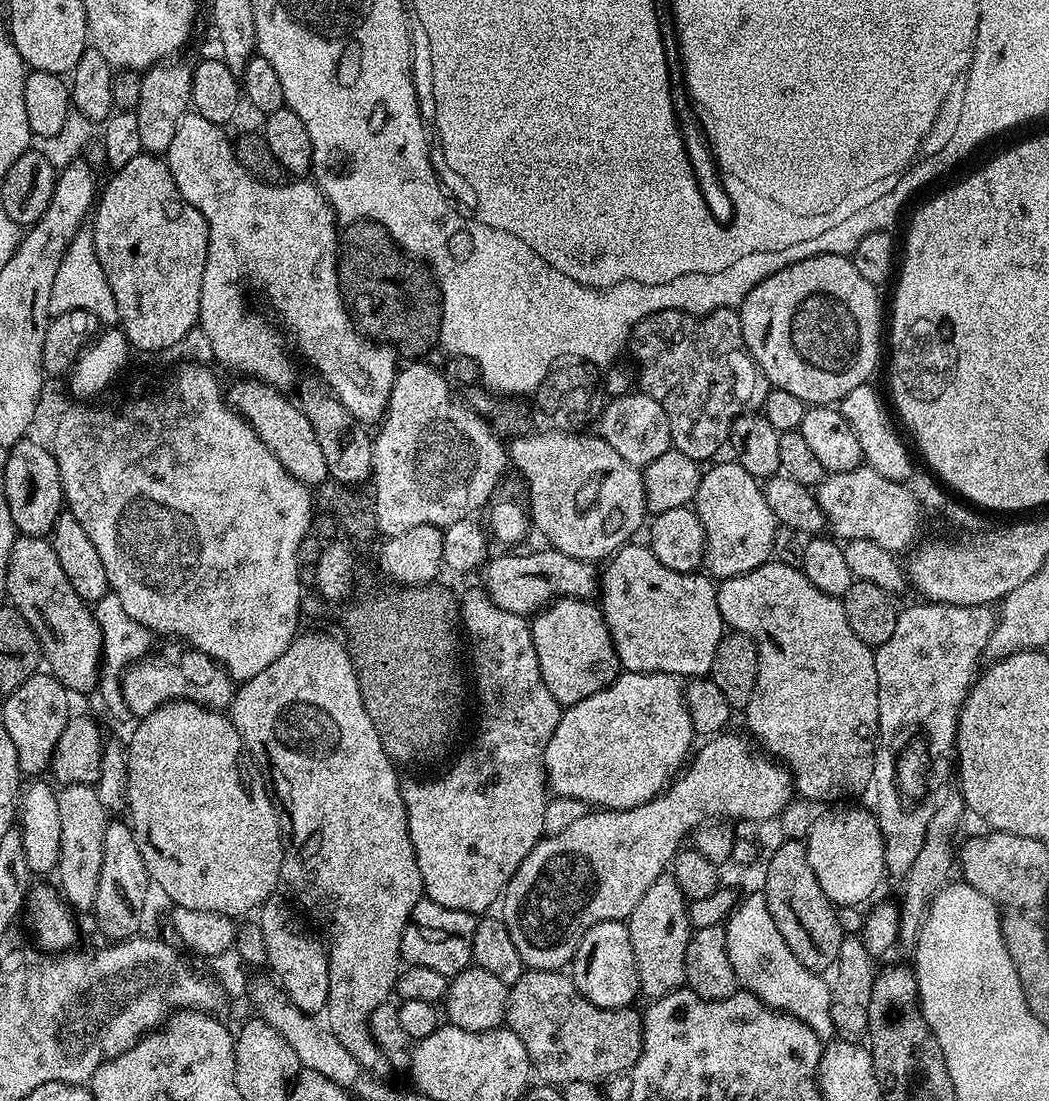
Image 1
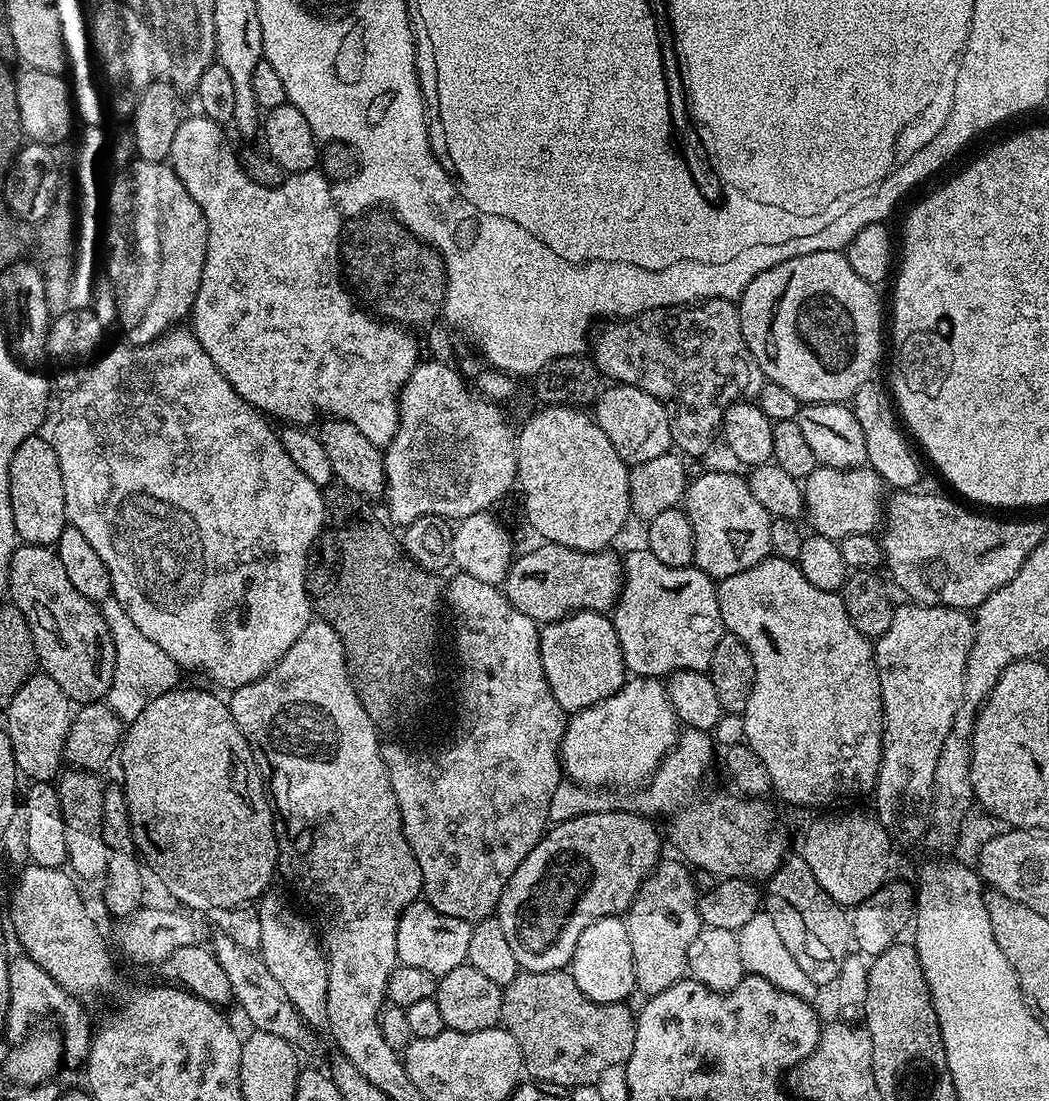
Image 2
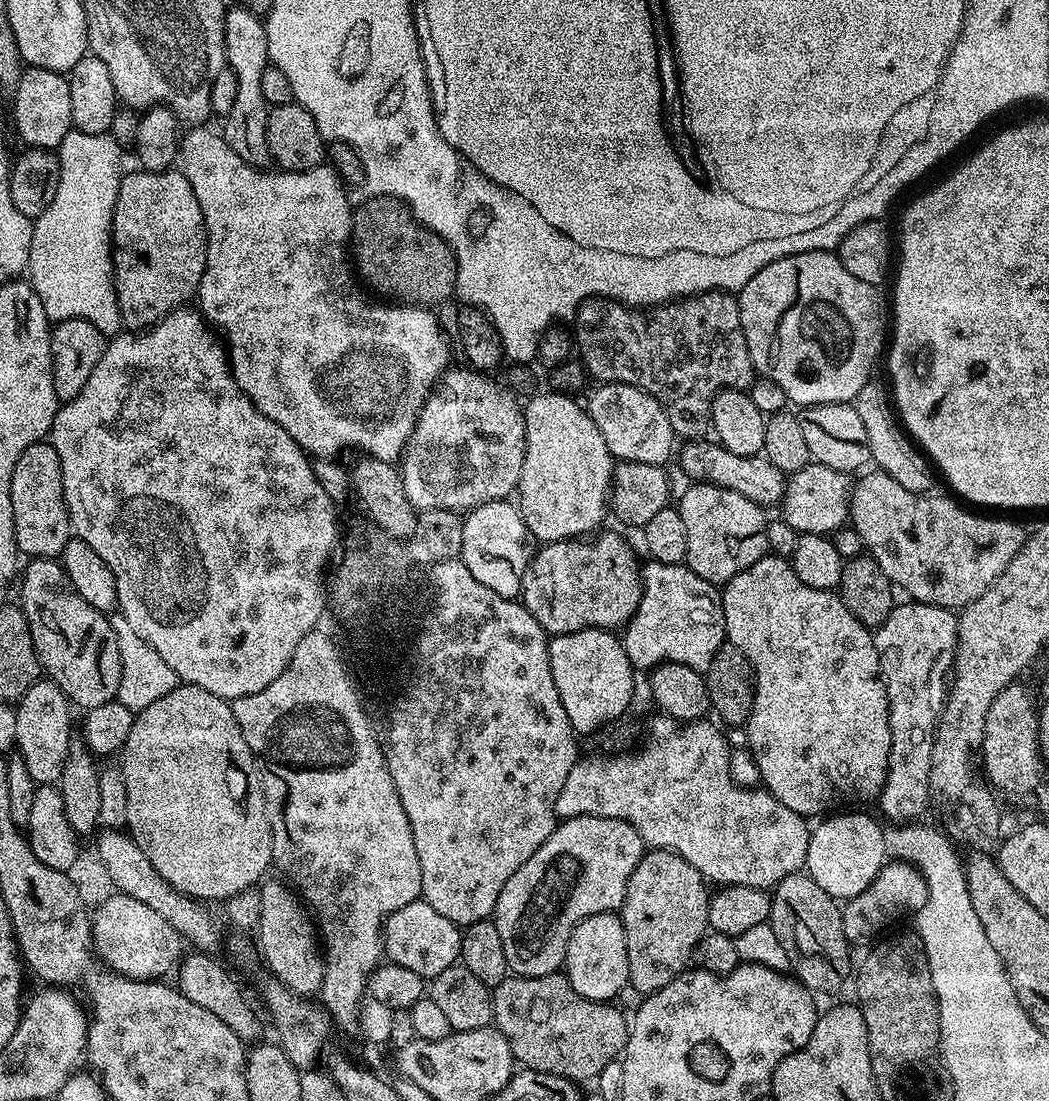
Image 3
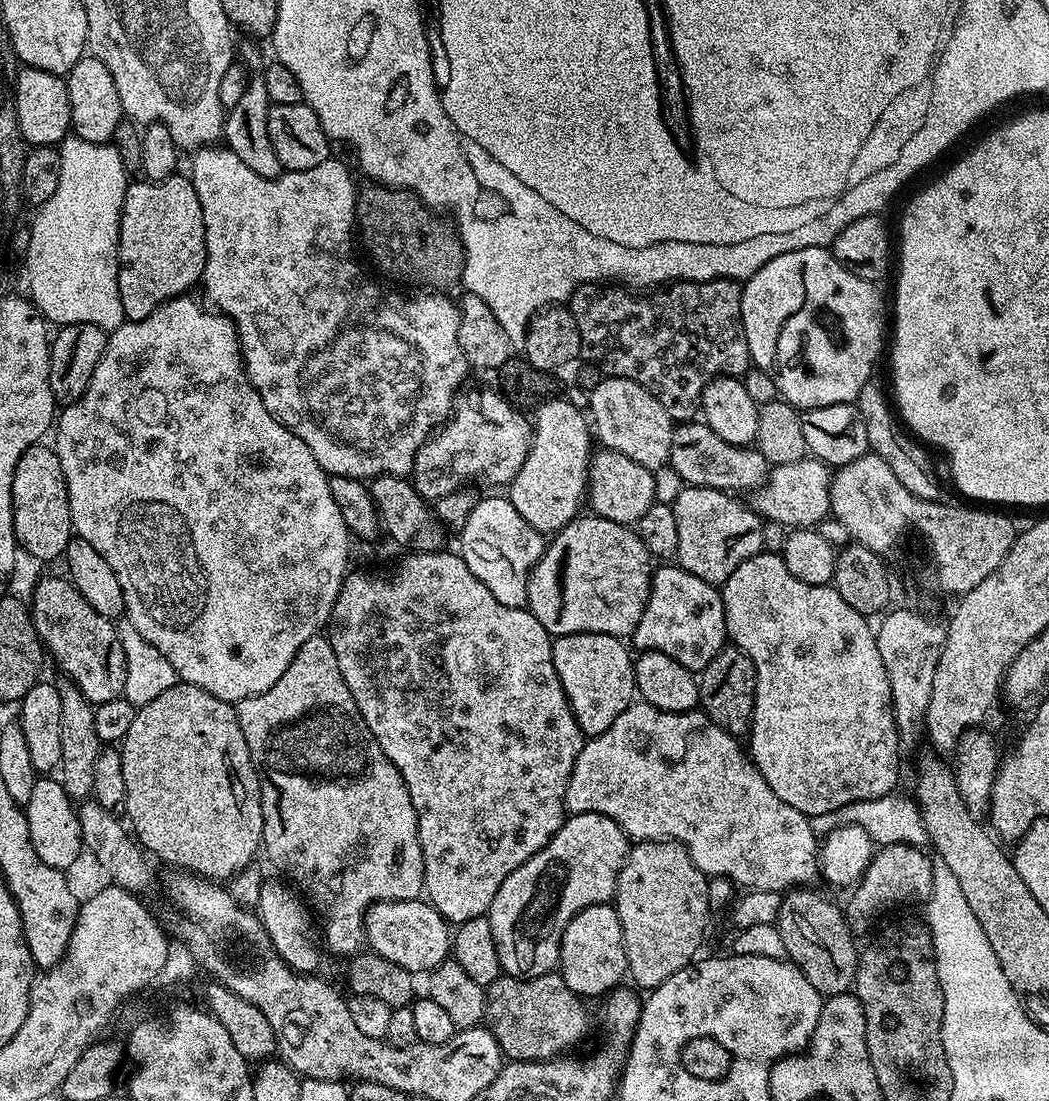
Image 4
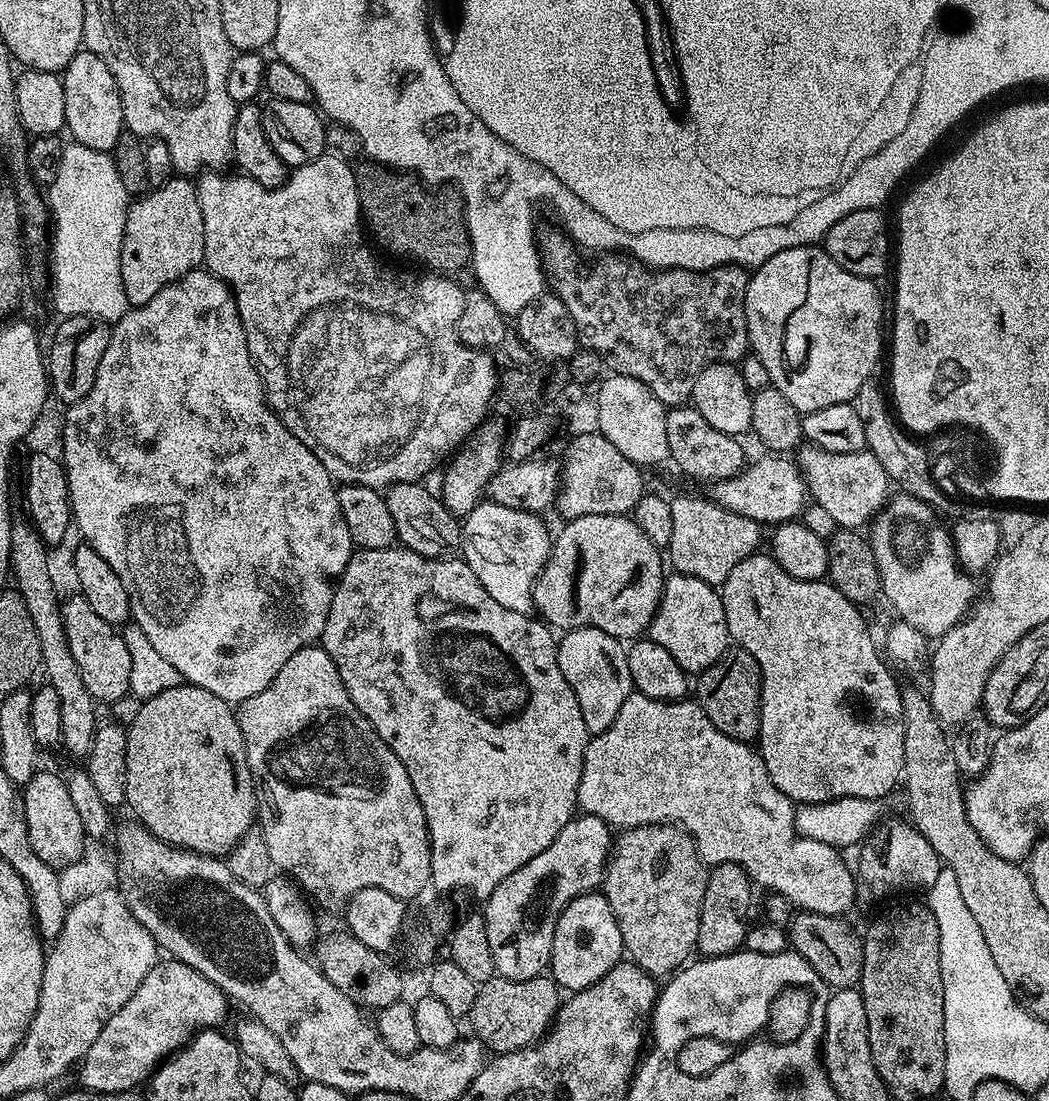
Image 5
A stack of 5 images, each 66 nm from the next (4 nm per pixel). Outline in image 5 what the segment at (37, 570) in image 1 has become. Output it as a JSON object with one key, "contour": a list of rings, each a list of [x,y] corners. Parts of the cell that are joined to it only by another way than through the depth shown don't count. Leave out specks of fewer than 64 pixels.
{"contour":[[[73,594],[62,604],[66,642],[70,646],[70,654],[74,654],[74,662],[78,662],[78,670],[82,673],[82,682],[86,682],[86,690],[101,705],[110,706],[118,698],[129,695],[131,660],[121,633],[110,622],[105,622],[90,610],[90,602],[79,594]]]}

